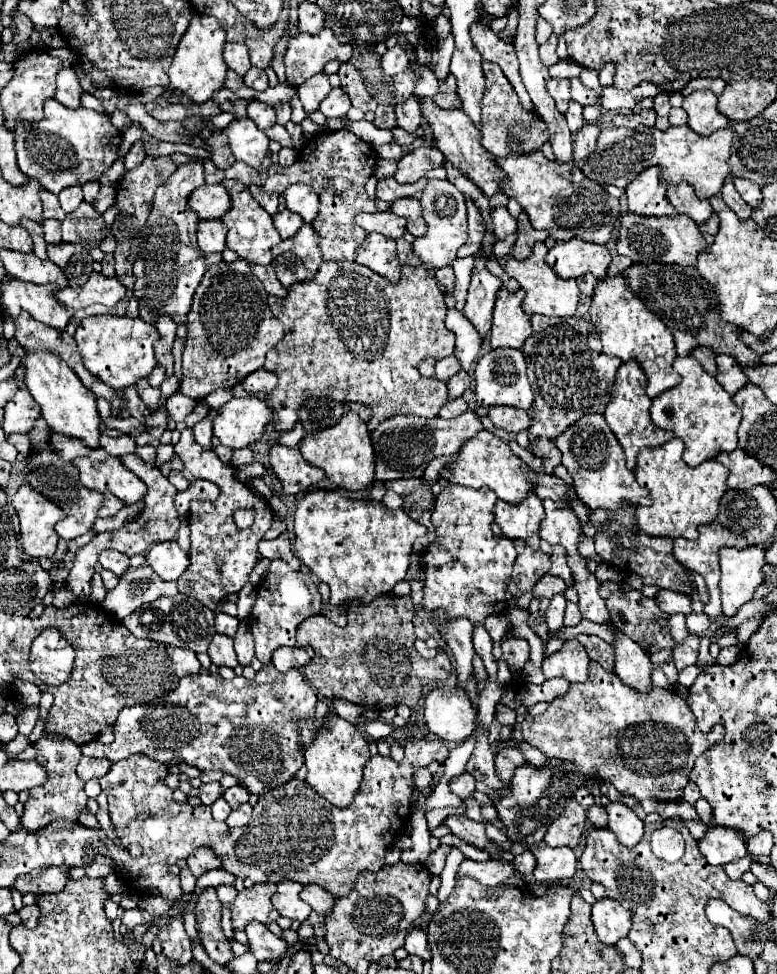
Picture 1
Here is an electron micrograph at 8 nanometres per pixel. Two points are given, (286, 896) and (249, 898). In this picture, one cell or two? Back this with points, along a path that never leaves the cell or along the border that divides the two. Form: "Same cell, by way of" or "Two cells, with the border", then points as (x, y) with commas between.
Two cells, with the border (276, 884), (276, 893), (271, 897), (271, 903), (273, 904), (273, 907), (277, 909), (277, 911), (280, 913), (280, 916)

